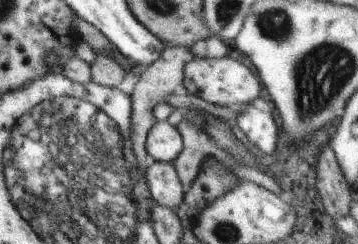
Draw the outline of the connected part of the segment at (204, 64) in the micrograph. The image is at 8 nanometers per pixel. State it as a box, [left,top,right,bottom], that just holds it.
[183,56,261,106]

